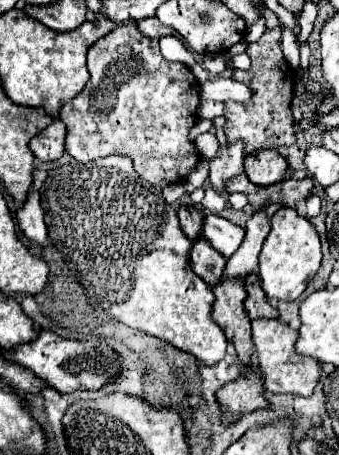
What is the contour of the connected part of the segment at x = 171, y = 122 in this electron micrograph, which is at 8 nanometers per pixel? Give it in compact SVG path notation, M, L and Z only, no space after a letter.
M135 23L119 25L95 41L87 51L87 67L91 79L77 97L63 105L59 113L67 127L65 151L79 163L89 163L107 155L129 155L135 171L157 189L183 181L199 163L199 153L187 137L197 121L199 105L199 81L191 69L183 63L167 61L159 51L159 39L145 37L139 33Z

